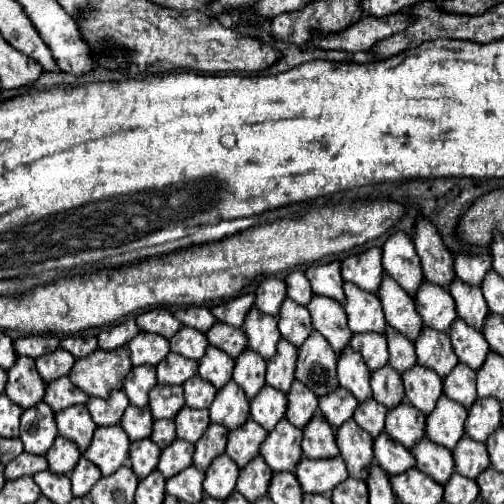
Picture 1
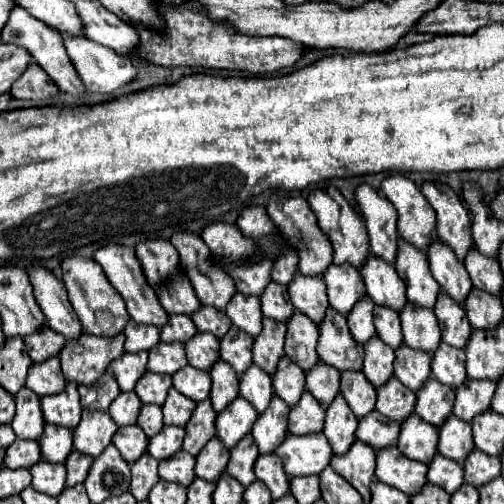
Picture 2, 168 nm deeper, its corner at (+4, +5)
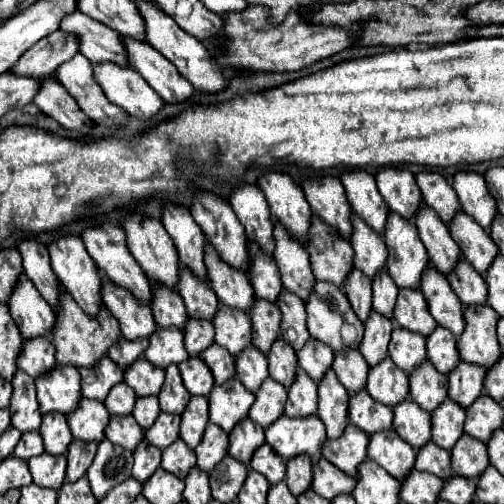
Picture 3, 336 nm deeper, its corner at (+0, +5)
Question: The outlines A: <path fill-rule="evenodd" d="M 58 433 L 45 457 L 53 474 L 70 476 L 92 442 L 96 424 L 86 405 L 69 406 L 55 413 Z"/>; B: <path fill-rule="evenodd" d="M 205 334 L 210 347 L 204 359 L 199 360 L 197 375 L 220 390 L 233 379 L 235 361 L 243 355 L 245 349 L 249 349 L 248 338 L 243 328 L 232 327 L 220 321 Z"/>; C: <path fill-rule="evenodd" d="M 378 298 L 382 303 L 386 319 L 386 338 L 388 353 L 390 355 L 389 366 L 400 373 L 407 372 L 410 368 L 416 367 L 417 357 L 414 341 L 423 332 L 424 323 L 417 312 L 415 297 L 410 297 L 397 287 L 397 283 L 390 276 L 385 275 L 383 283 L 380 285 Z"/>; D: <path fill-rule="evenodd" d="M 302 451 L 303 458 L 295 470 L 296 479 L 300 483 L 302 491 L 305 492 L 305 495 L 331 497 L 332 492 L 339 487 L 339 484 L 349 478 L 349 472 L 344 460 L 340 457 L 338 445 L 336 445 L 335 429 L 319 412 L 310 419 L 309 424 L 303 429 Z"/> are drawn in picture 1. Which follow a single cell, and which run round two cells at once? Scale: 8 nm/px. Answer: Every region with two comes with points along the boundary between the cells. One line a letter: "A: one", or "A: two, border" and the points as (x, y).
A: two, border (58, 435), (72, 441), (81, 454)
B: two, border (210, 345), (222, 350), (234, 361)
C: two, border (386, 325), (393, 327), (413, 342)
D: two, border (303, 457), (310, 459), (339, 457)

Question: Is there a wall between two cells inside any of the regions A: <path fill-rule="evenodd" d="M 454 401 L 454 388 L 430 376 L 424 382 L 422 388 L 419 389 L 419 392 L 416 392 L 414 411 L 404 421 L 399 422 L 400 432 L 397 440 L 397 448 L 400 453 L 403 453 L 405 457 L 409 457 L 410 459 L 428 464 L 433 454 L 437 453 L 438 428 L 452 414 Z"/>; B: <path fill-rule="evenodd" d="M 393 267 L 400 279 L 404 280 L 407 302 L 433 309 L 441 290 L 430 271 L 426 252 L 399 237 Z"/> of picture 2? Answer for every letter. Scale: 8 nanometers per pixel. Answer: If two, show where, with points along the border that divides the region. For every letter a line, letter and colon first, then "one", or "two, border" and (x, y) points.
A: two, border (413, 411), (419, 418), (423, 418), (437, 428)
B: one

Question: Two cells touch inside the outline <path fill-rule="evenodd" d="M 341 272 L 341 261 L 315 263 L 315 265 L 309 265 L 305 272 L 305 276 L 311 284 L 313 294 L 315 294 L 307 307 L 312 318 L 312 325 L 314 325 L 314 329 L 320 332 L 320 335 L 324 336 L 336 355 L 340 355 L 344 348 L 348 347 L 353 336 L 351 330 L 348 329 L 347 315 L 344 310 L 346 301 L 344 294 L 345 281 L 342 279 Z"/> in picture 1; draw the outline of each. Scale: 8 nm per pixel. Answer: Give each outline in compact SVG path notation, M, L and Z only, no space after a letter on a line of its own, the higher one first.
M341 261L319 262L309 265L305 276L311 284L313 294L333 298L345 305L345 281L342 279L341 272Z
M320 295L312 297L308 304L314 329L324 336L332 351L340 355L348 347L353 333L348 329L347 315L340 302Z

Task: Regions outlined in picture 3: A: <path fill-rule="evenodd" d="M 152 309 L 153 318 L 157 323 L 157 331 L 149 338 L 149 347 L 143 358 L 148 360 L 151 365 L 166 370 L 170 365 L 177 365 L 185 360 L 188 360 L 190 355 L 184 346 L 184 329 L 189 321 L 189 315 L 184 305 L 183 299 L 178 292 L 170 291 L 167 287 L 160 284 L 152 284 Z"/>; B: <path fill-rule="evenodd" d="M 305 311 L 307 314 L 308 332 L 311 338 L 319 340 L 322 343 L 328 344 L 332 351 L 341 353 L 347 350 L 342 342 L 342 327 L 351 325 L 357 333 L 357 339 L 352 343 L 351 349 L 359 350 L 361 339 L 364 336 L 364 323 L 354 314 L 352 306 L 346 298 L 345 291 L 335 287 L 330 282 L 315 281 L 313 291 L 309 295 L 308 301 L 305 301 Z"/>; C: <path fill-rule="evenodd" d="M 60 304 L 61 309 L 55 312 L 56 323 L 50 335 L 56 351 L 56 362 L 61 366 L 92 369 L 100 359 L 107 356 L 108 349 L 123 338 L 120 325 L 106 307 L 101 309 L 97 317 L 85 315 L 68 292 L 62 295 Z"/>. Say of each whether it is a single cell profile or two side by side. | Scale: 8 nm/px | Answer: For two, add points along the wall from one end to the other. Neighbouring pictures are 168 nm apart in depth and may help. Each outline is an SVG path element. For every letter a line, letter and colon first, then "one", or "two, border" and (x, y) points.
A: two, border (158, 327), (168, 328), (175, 326), (183, 331)
B: one
C: one

